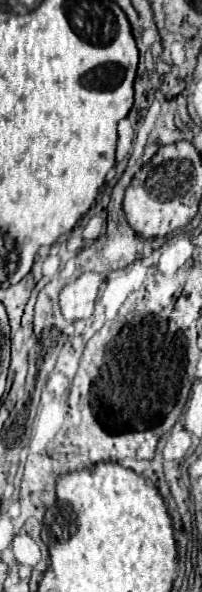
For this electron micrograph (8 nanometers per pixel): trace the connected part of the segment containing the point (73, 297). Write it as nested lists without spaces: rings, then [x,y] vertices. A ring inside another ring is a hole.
[[[85,272],[61,290],[59,306],[67,322],[77,322],[93,314],[95,298],[97,298],[97,290],[101,282],[103,282],[101,274]]]

